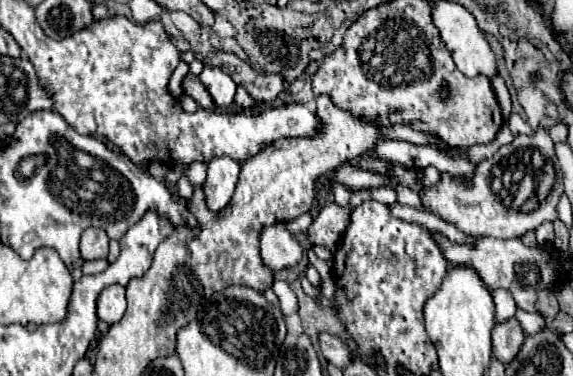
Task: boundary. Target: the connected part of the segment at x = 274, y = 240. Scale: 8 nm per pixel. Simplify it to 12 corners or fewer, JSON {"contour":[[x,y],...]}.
{"contour":[[283,222],[261,232],[259,252],[273,272],[303,256]]}

